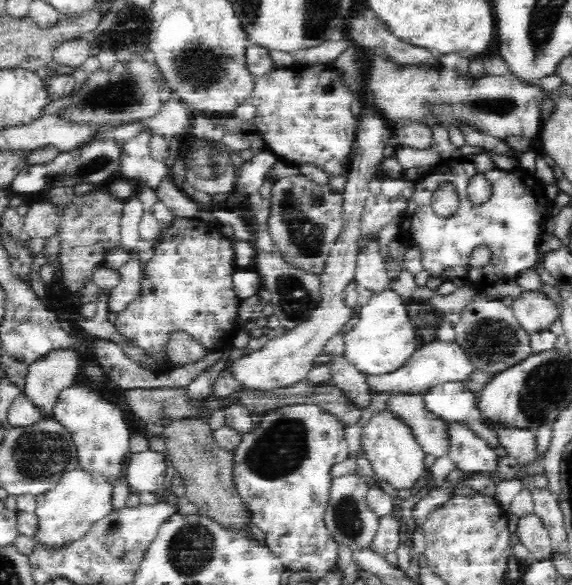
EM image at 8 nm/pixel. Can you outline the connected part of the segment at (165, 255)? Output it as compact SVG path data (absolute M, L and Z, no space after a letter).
M172 216L172 220L159 221L159 233L154 239L154 253L140 266L140 288L138 294L118 312L114 323L121 334L136 342L145 350L152 352L162 361L166 360L162 344L166 336L174 330L184 330L193 340L200 342L209 351L218 351L232 347L237 336L234 329L234 318L238 314L240 300L232 291L232 274L236 271L232 258L230 241L217 230L213 223L200 220L198 217Z

